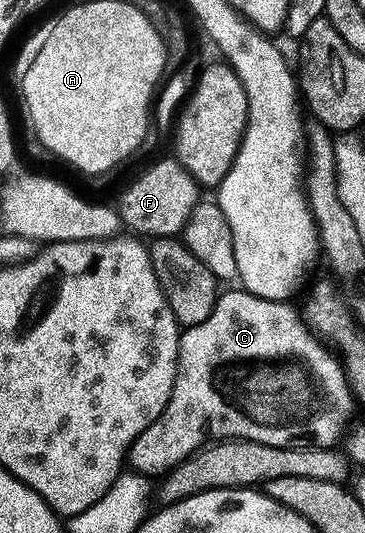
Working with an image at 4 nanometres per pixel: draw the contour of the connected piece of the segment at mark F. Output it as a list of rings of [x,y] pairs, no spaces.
[[[169,157],[152,163],[139,178],[132,179],[116,201],[121,225],[125,229],[127,226],[131,235],[146,240],[181,235],[186,221],[190,219],[190,213],[200,201],[200,187],[194,177],[182,167],[177,157]]]

